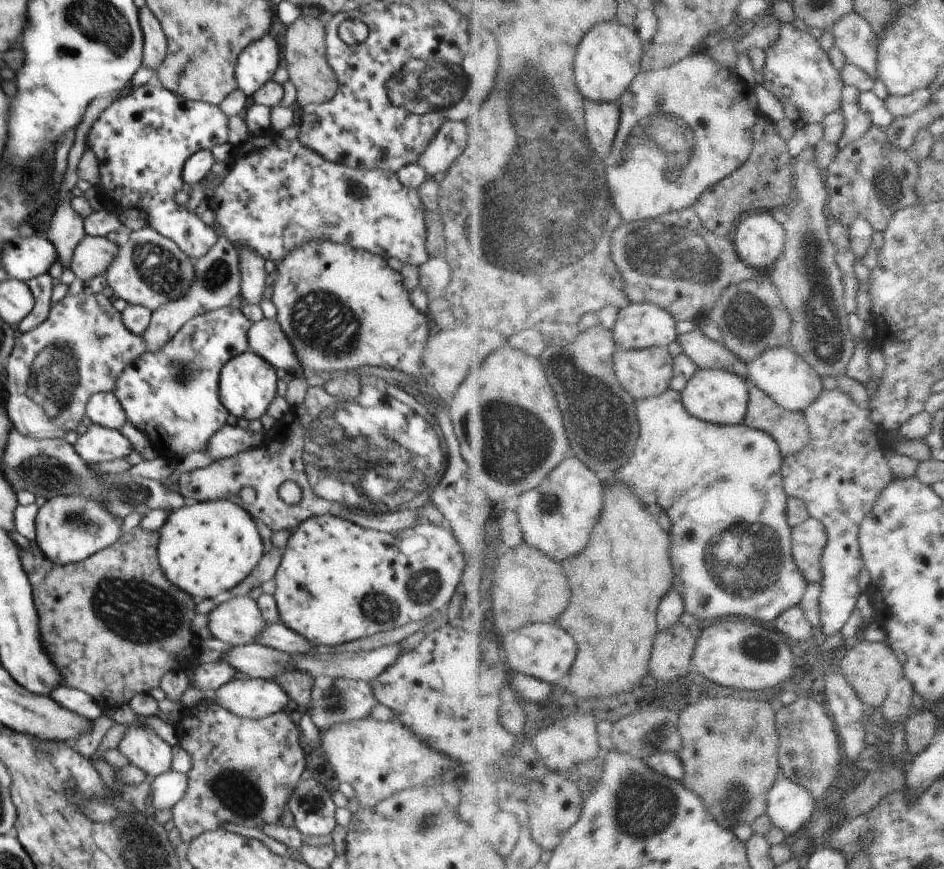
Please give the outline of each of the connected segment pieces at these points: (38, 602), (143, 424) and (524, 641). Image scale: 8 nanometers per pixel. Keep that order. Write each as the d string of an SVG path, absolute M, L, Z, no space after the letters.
M138 526L123 533L112 546L69 565L56 565L48 560L35 541L31 542L30 549L21 548L20 551L22 566L33 588L41 641L60 671L62 684L83 690L103 710L129 704L136 694L148 694L152 688L158 687L166 673L193 670L195 662L198 662L200 639L192 630L198 601L166 578L159 565L158 543L159 533L151 533Z
M231 305L214 309L206 315L196 315L159 351L145 352L119 374L113 393L127 414L127 420L151 440L160 454L178 460L191 452L205 452L211 436L227 424L229 412L220 402L219 374L232 357L249 350L247 332L253 324L239 308Z
M534 623L504 636L505 658L514 673L530 675L552 684L562 682L576 662L578 642L566 629L562 630L559 623Z

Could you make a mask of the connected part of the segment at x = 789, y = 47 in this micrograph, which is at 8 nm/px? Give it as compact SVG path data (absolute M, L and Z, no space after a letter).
M793 23L783 26L780 42L769 52L763 84L785 104L788 118L808 123L824 123L833 112L842 109L844 92L848 85L843 71L834 66L819 38L798 29Z

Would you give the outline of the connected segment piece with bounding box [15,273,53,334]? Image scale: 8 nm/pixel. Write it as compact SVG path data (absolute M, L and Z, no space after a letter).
M46 273L26 282L32 291L35 305L30 314L21 320L17 326L18 334L27 333L40 326L47 318L51 309L50 298L52 298L52 277Z

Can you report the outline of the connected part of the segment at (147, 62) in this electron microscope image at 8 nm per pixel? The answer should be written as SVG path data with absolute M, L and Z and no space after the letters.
M147 6L139 10L139 21L143 32L142 67L156 72L167 55L167 38L160 22Z

